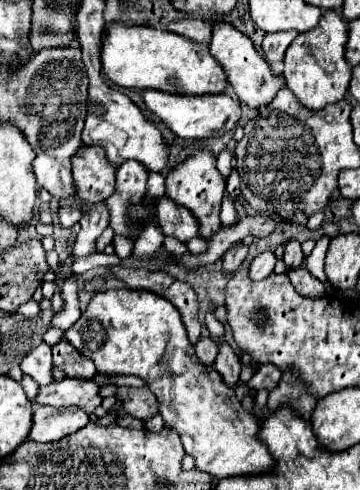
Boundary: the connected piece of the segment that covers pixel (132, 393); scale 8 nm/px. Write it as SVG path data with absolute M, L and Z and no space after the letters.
M120 386L116 398L120 400L120 408L116 410L118 416L130 414L130 416L134 416L138 420L148 420L158 412L156 396L152 396L148 386L142 386L142 388Z

